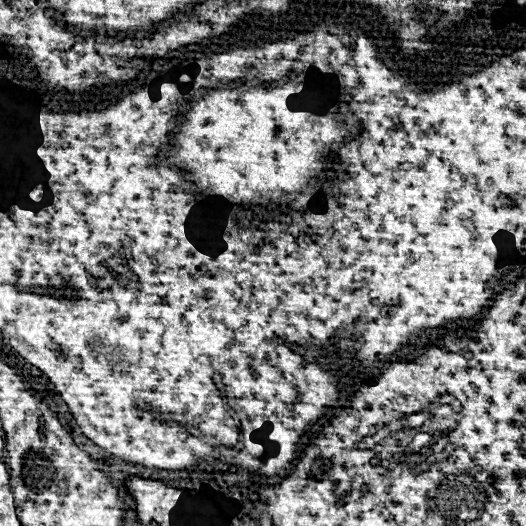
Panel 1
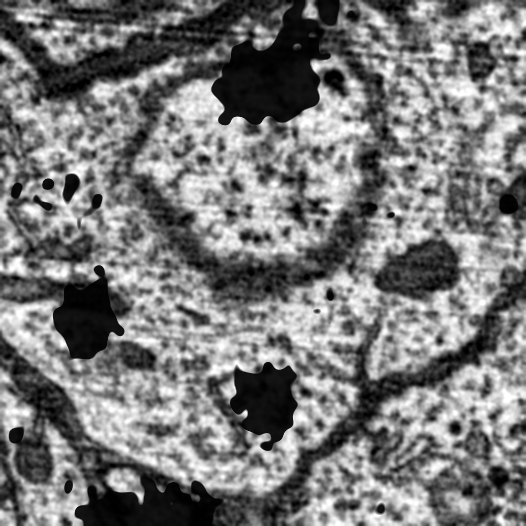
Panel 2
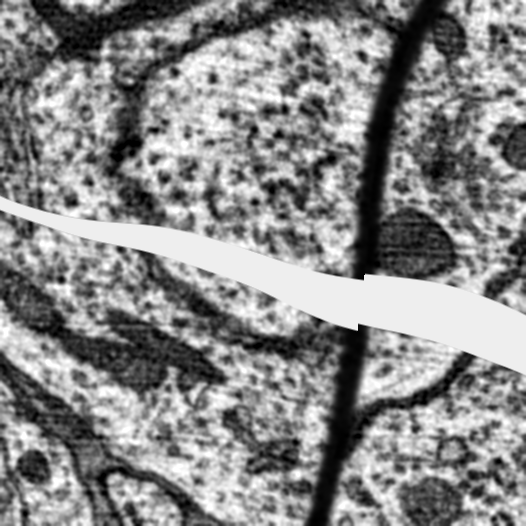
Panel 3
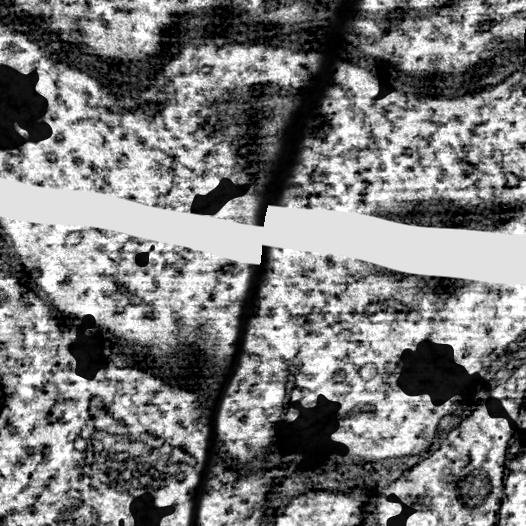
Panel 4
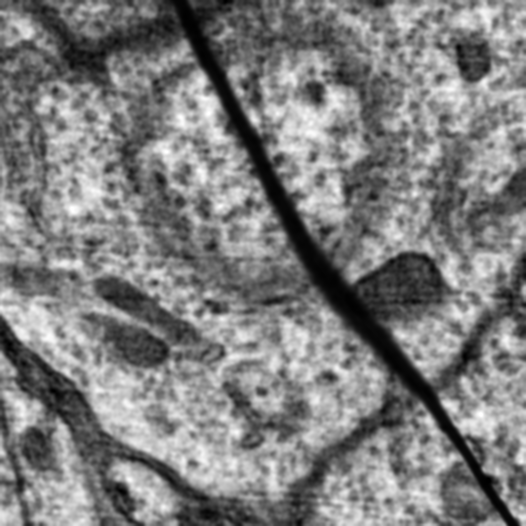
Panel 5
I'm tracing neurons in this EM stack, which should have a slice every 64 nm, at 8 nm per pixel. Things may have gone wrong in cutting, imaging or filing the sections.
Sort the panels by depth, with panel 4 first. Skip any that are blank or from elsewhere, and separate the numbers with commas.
4, 1, 2, 5, 3

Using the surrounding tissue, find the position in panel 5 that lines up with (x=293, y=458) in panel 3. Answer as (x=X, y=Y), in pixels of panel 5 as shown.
(x=292, y=424)

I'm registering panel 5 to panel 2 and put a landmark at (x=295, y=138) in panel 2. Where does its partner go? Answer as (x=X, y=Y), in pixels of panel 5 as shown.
(x=275, y=150)

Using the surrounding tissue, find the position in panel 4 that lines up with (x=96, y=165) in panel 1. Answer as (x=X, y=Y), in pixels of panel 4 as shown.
(x=410, y=138)

